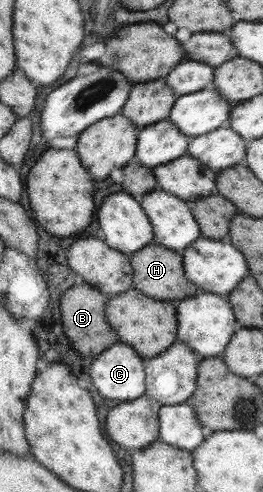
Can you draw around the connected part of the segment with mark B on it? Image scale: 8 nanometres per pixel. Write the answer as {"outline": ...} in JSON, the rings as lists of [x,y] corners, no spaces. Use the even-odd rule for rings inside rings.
{"outline":[[[87,283],[76,284],[66,288],[59,297],[59,312],[62,321],[62,331],[74,351],[84,357],[96,357],[107,347],[114,345],[118,339],[115,331],[109,327],[104,310],[108,298]]]}

